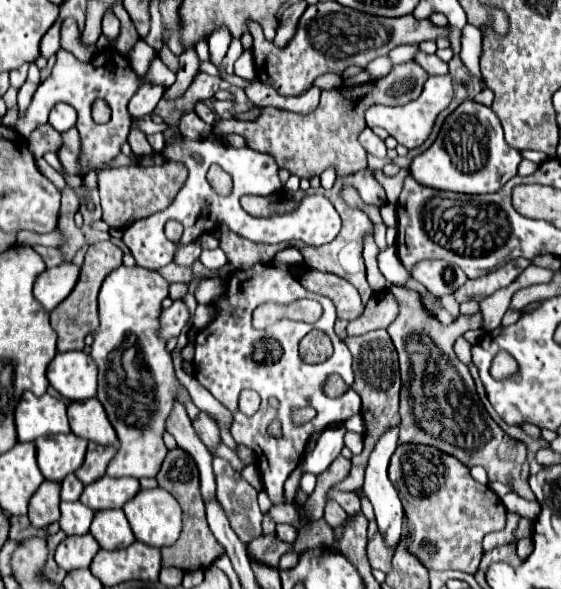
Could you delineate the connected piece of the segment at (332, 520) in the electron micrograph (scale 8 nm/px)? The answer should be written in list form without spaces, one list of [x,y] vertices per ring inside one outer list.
[[[329,501],[329,503],[327,503],[327,507],[325,507],[325,521],[327,521],[333,529],[337,529],[337,527],[345,521],[345,517],[347,517],[347,513],[345,513],[335,501]]]

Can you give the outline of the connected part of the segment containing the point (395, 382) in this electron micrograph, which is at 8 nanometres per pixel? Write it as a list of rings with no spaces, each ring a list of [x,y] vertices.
[[[385,329],[379,331],[369,331],[361,337],[347,337],[345,339],[351,355],[353,355],[353,373],[355,373],[355,383],[353,389],[359,393],[363,407],[361,407],[361,415],[365,419],[367,425],[367,433],[365,433],[365,447],[361,455],[355,455],[351,473],[345,481],[341,481],[339,485],[335,485],[335,489],[339,491],[359,491],[361,483],[363,483],[363,473],[367,467],[367,459],[369,453],[373,451],[375,441],[379,439],[379,435],[391,427],[399,423],[399,389],[401,389],[401,379],[399,379],[399,363],[397,363],[397,351],[391,343],[391,337]]]

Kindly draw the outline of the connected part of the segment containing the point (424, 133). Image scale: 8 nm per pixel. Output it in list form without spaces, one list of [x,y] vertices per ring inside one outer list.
[[[433,75],[427,79],[423,93],[419,95],[419,99],[401,105],[401,107],[385,107],[385,105],[375,105],[371,109],[367,109],[365,119],[367,119],[367,127],[383,127],[391,137],[397,139],[399,145],[407,147],[407,149],[415,149],[419,147],[431,133],[437,115],[447,109],[447,105],[453,99],[453,79],[451,75]]]

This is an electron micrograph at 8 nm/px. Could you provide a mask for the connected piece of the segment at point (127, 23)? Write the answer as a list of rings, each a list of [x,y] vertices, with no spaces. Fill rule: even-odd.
[[[115,3],[113,11],[115,11],[117,19],[121,21],[121,35],[115,41],[115,51],[119,51],[121,55],[127,55],[133,49],[133,45],[139,41],[139,35],[137,35],[135,27],[133,27],[133,23],[131,23],[131,19],[121,3]]]

